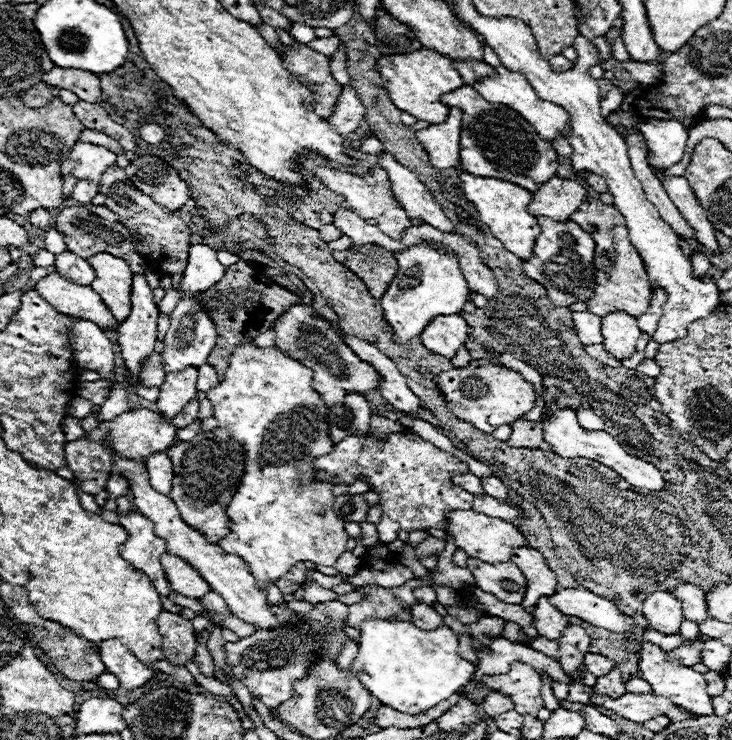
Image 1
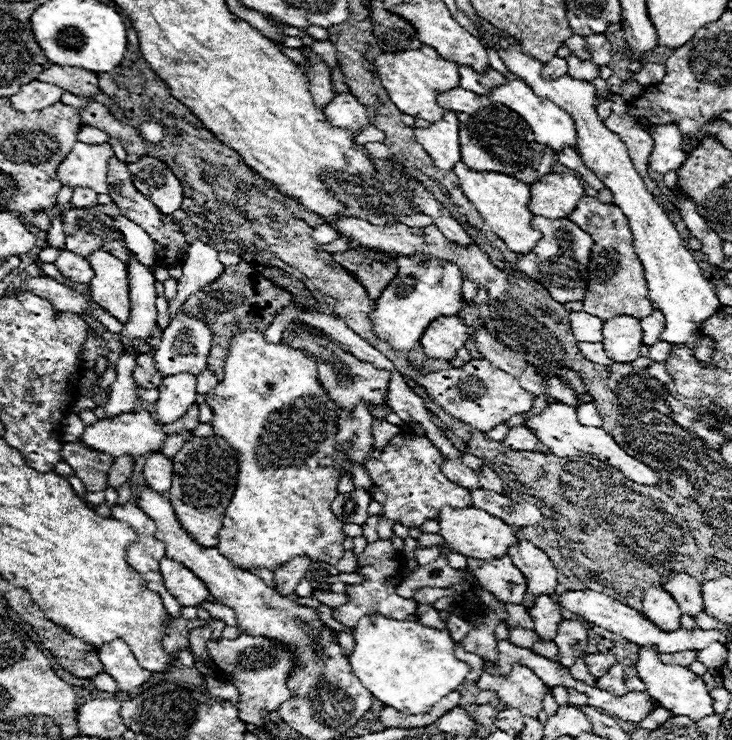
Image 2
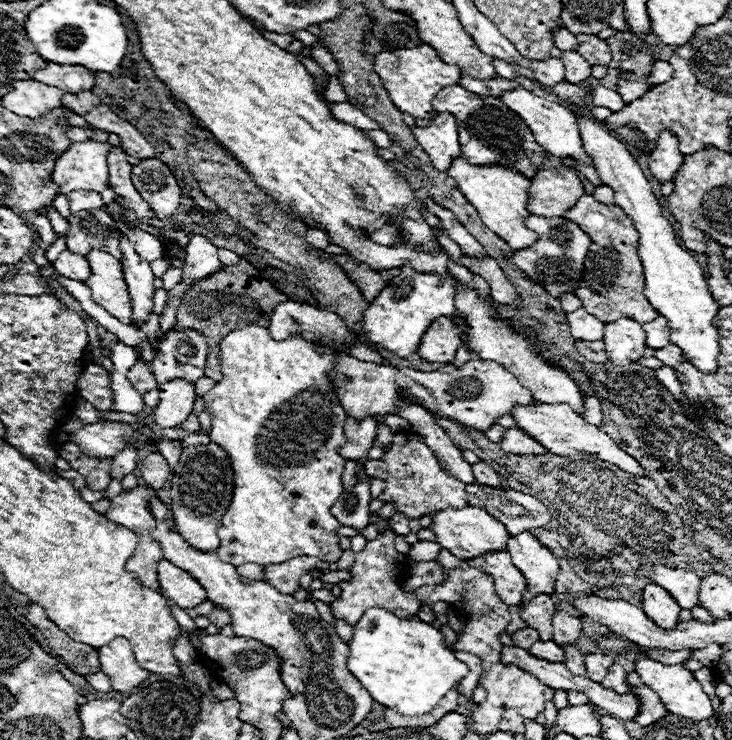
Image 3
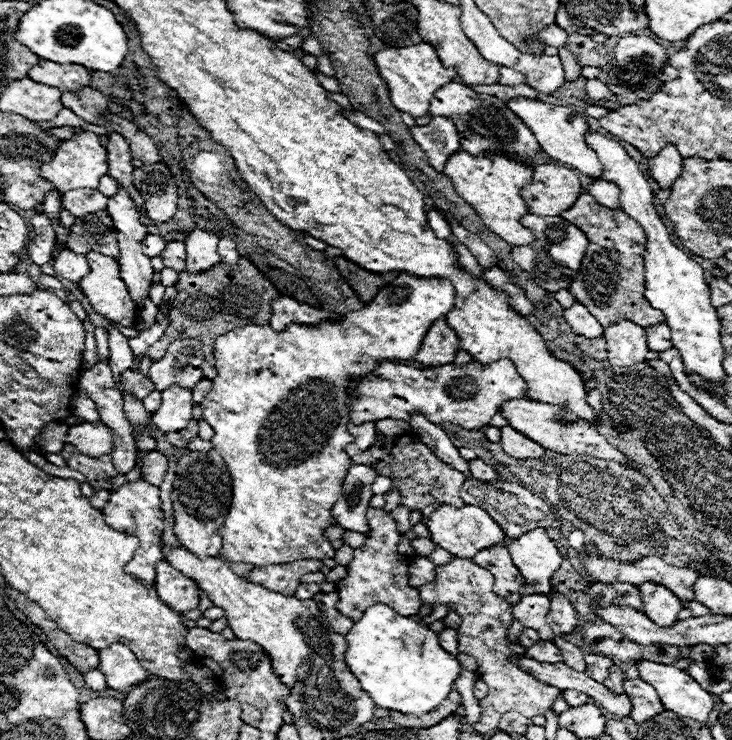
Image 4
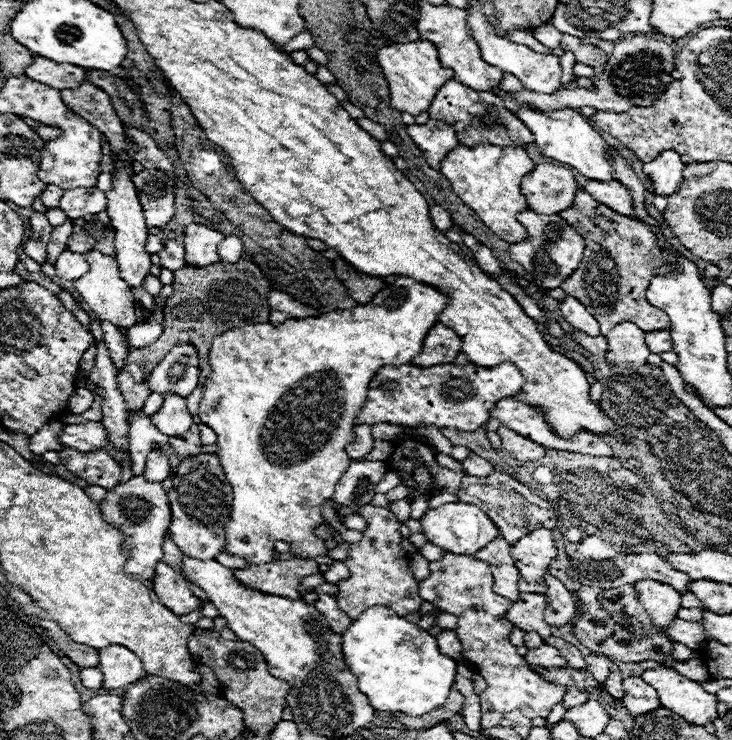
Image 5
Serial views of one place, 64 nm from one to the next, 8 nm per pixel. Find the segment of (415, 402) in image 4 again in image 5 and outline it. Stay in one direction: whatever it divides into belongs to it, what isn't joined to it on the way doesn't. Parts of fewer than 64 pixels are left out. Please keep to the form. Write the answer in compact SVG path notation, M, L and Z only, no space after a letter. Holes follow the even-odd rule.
M504 362L496 368L482 368L474 364L438 364L420 368L412 364L382 366L370 380L366 404L356 416L356 424L394 424L406 428L436 426L454 428L458 432L474 432L488 422L490 408L508 396L516 396L524 384L520 370Z

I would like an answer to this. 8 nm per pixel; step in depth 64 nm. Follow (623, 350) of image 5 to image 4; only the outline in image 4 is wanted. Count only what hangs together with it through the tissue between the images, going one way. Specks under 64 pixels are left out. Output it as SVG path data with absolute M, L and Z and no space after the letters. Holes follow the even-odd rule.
M622 320L604 330L608 360L614 366L634 366L638 362L646 362L648 342L642 326Z

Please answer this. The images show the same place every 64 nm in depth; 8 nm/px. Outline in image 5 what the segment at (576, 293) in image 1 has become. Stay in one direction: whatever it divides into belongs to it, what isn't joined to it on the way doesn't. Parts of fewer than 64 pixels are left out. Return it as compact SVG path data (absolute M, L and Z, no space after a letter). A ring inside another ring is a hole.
M526 208L518 214L518 220L524 224L528 238L518 244L510 244L510 258L522 264L522 268L536 278L534 282L538 286L558 288L574 272L574 268L578 268L582 260L582 250L584 250L582 236L578 236L570 228L570 224L566 224L566 220L562 220L558 214L546 216L546 214L536 214L534 210Z

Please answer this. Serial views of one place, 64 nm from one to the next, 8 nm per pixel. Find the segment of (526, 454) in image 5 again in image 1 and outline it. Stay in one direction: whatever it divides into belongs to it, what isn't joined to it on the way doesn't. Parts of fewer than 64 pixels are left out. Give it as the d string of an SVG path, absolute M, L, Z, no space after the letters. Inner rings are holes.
M516 420L512 424L512 436L508 438L508 444L514 448L540 448L540 450L550 448L542 438L542 428L536 422L526 420Z

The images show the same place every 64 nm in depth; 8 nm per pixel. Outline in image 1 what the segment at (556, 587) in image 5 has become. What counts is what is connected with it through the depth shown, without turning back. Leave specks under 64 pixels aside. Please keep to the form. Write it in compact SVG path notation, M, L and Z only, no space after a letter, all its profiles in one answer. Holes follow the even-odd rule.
M570 624L558 638L558 648L560 648L560 666L566 674L572 674L588 654L590 638L582 626Z

